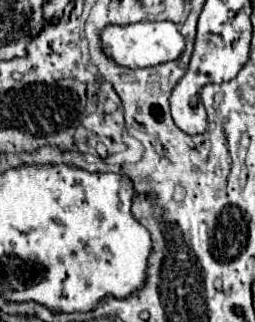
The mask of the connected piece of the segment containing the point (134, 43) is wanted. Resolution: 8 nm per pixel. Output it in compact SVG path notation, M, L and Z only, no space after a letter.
M141 21L141 23L131 23L125 27L119 25L109 25L101 33L101 43L105 53L115 59L119 65L131 67L131 69L143 69L143 67L153 67L161 65L167 61L175 61L183 55L185 51L185 37L181 35L177 23L173 21Z

